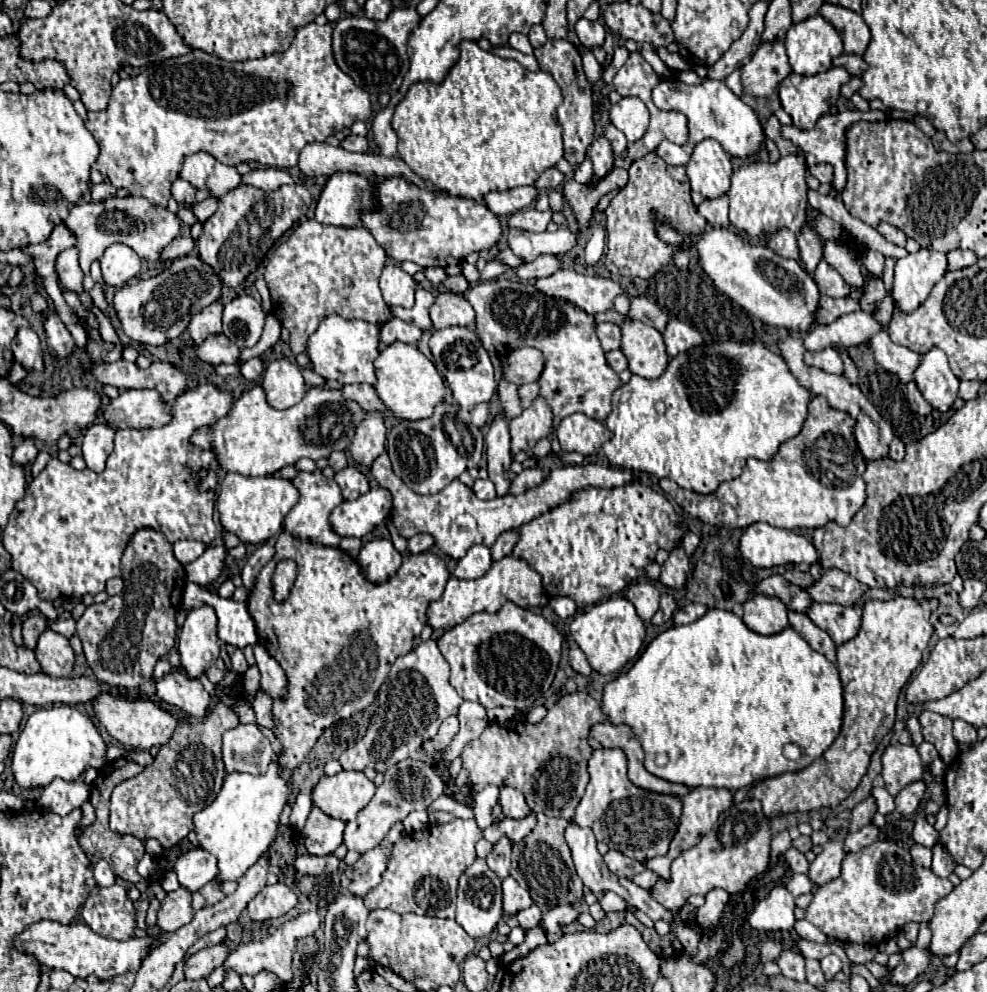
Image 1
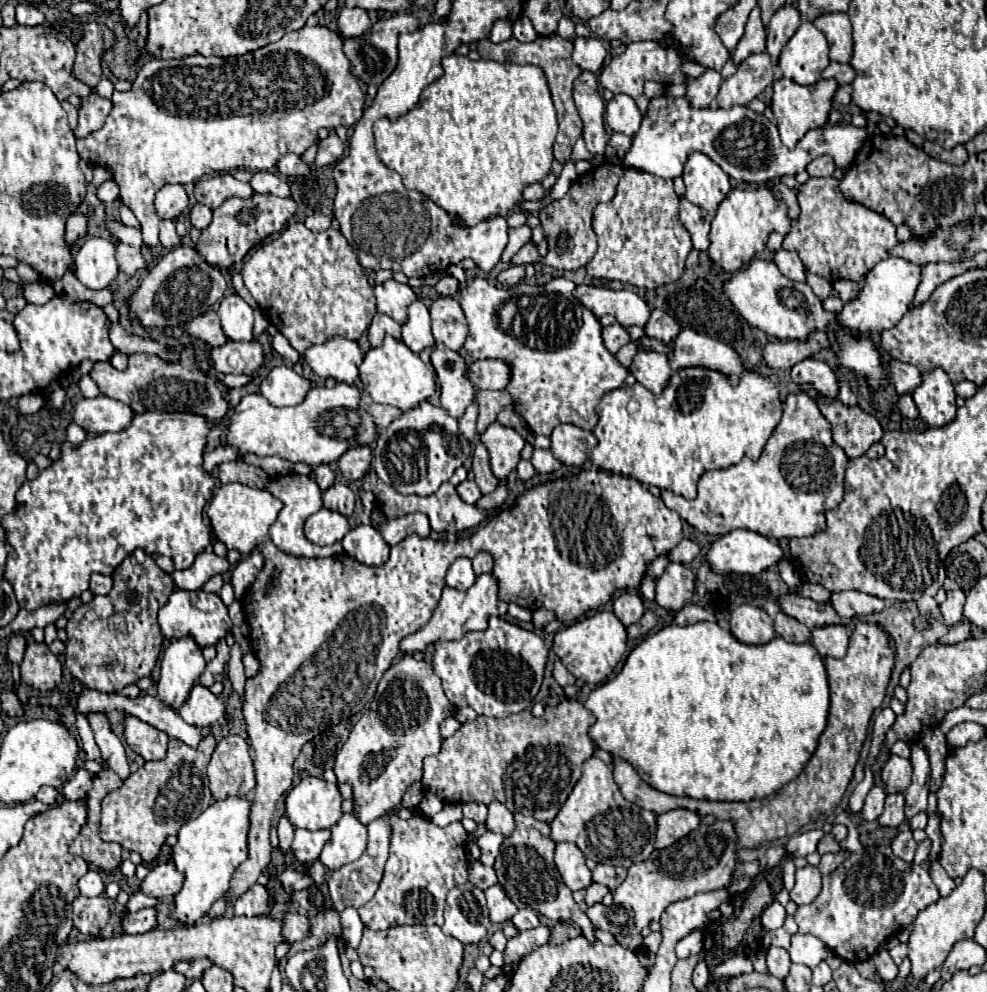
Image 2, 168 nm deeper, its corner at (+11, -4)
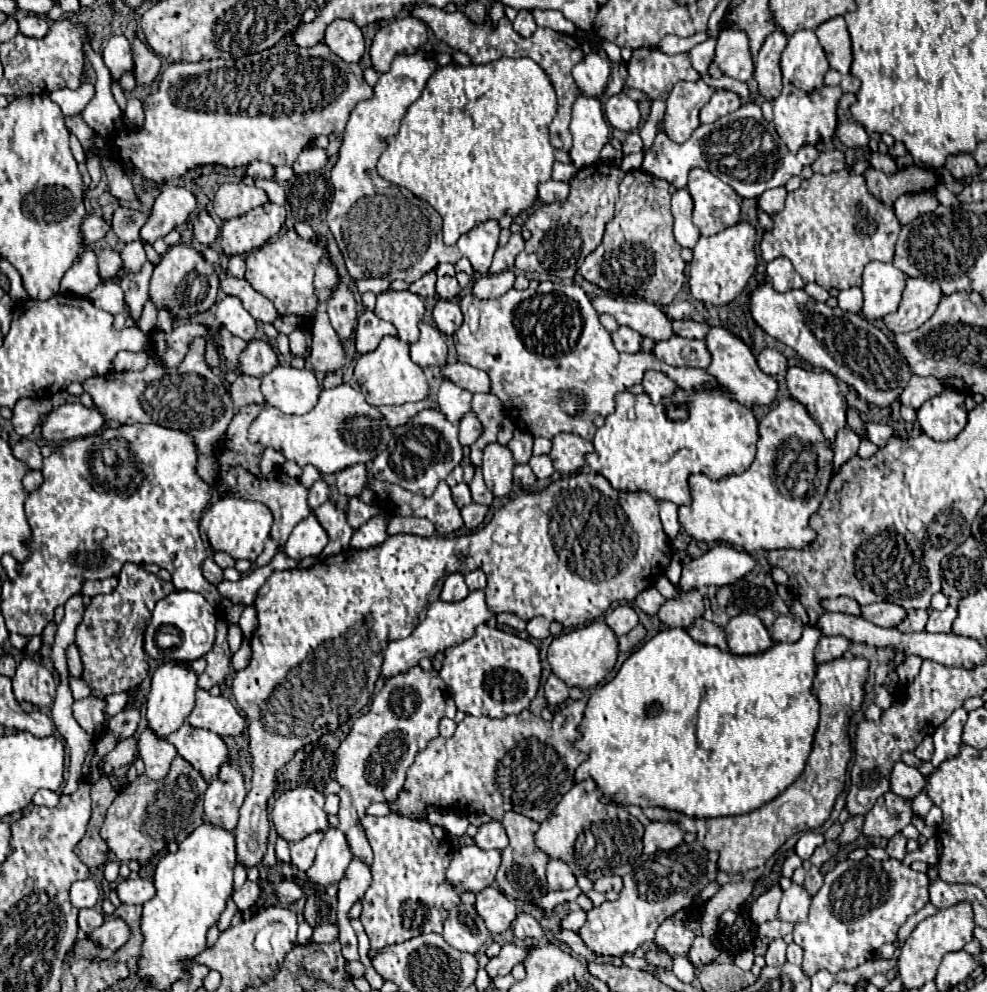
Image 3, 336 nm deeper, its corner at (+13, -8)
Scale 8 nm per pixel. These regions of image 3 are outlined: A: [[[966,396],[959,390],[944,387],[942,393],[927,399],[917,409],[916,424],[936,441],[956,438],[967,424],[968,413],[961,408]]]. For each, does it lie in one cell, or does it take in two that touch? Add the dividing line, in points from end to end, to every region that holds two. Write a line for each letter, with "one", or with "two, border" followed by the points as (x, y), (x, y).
A: one

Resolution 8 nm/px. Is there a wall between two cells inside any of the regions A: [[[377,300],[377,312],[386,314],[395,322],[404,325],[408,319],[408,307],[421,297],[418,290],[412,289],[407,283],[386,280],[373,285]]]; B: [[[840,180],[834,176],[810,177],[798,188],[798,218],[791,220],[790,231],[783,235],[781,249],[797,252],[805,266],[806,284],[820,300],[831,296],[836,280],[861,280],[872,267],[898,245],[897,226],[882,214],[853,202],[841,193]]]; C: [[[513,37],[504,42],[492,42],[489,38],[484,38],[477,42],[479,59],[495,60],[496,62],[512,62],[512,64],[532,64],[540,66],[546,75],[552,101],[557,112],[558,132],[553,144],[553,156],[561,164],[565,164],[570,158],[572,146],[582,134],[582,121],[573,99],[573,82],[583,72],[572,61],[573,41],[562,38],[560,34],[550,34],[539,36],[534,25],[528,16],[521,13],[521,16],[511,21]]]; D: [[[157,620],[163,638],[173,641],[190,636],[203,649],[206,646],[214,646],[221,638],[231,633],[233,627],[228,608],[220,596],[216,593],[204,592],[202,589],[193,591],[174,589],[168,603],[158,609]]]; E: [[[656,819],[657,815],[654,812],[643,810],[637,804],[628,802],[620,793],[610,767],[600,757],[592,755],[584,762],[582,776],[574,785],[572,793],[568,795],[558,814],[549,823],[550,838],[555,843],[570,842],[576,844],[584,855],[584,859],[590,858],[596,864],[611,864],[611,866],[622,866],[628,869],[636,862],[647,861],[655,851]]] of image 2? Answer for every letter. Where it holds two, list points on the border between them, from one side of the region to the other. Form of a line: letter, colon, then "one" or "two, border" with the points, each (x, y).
A: one
B: two, border (807, 272), (815, 273), (832, 284)
C: two, border (538, 36), (526, 42), (512, 37)
D: one
E: one

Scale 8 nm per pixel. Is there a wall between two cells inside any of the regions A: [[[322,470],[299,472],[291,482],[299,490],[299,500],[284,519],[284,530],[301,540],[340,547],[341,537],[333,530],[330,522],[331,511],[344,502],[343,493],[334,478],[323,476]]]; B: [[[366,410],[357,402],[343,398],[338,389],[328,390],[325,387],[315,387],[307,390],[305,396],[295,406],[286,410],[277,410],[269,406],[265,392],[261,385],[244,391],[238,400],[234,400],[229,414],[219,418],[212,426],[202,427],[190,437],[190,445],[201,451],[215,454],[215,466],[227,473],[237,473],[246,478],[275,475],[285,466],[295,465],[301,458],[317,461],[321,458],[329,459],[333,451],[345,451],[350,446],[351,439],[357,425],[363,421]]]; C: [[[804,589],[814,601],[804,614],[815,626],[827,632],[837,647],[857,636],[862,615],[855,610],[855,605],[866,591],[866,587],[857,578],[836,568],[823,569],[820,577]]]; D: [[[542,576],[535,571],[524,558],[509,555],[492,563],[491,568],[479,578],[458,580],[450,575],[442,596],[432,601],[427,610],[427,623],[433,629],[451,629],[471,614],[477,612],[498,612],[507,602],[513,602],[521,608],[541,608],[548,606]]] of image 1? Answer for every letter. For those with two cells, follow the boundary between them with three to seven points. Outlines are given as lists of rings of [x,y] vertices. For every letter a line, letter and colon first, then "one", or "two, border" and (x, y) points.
A: one
B: one
C: two, border (814, 601), (836, 601), (841, 604), (854, 605)
D: one

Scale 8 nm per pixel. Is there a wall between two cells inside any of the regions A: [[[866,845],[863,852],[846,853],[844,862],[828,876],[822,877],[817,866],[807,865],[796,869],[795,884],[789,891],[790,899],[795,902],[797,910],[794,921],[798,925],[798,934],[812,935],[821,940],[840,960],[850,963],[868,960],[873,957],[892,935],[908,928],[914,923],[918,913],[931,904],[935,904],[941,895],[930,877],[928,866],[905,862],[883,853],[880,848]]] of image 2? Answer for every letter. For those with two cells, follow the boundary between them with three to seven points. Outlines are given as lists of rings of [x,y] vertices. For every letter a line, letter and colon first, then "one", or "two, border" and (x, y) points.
A: two, border (823, 877), (821, 887), (815, 898), (810, 903), (797, 906)

